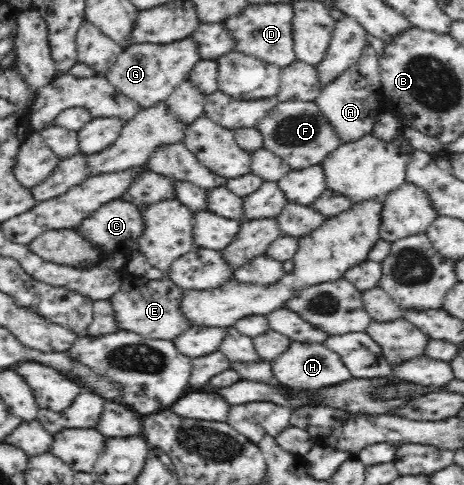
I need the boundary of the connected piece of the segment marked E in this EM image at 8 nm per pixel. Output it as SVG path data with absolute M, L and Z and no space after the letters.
M139 278L134 288L121 286L121 290L118 290L109 301L114 307L118 330L134 332L148 339L172 341L190 328L190 323L180 311L180 301L184 294L185 291L169 278L162 280Z

